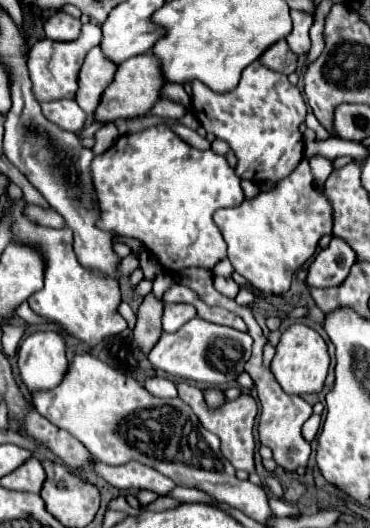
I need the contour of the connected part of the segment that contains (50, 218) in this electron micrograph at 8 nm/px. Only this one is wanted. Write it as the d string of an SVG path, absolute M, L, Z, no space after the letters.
M28 204L24 214L30 218L33 222L42 226L62 228L65 225L65 221L55 210L52 208L44 209L40 206Z

